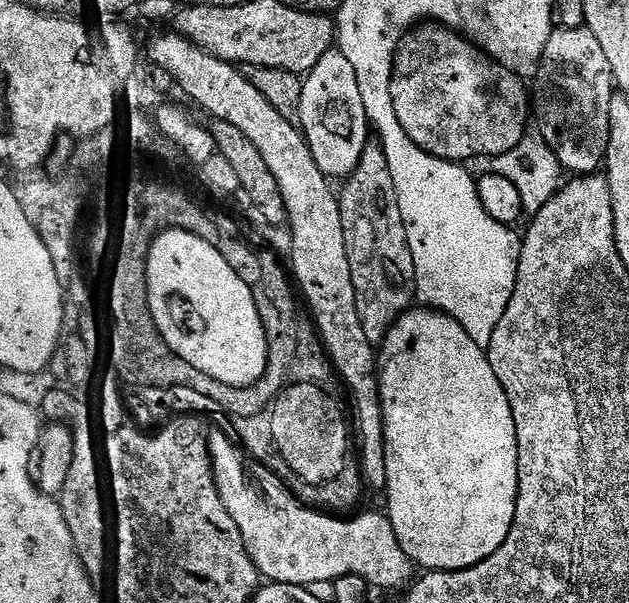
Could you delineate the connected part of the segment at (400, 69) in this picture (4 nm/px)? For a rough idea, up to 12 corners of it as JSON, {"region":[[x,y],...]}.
{"region":[[449,26],[411,31],[394,105],[442,160],[528,135],[523,77]]}

